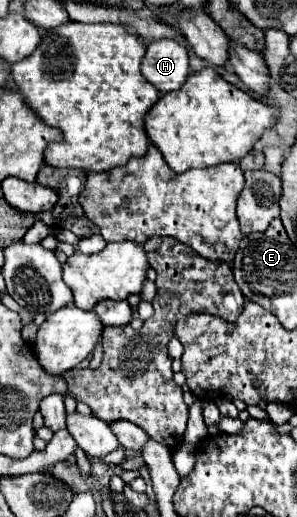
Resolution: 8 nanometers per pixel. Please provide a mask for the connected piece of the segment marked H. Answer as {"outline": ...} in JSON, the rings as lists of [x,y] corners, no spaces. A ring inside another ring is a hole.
{"outline":[[[170,39],[152,41],[142,59],[142,75],[160,91],[178,91],[188,79],[188,53]]]}

